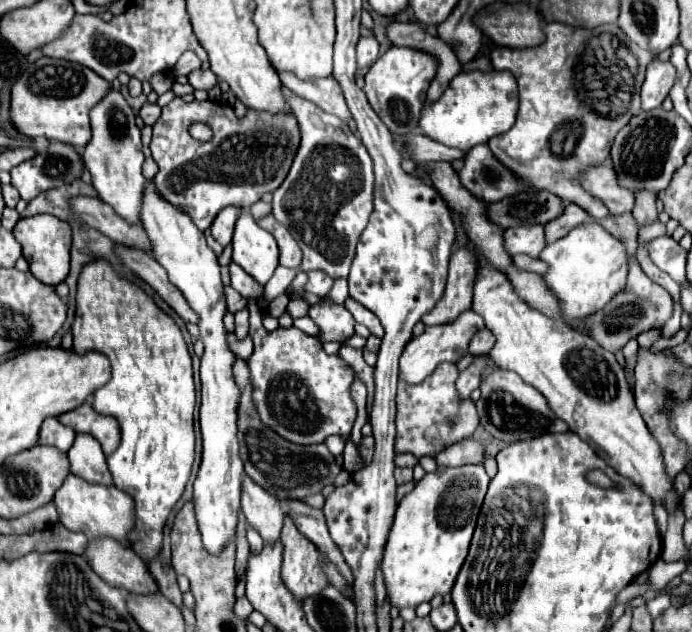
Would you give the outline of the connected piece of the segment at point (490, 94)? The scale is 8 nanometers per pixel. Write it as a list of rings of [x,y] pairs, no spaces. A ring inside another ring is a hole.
[[[461,71],[441,99],[431,107],[423,109],[421,115],[421,129],[423,135],[447,145],[459,147],[469,151],[479,143],[487,143],[491,137],[505,133],[515,123],[515,115],[519,109],[519,95],[517,95],[517,81],[509,71]]]

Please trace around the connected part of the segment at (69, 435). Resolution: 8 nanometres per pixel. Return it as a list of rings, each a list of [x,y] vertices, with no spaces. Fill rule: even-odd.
[[[47,417],[41,425],[39,443],[41,445],[53,445],[61,451],[69,451],[75,441],[75,431],[71,427],[65,427],[59,423],[57,417]]]

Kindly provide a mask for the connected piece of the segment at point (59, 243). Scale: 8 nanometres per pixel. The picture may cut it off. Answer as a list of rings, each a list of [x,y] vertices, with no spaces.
[[[33,215],[19,219],[13,227],[13,237],[23,247],[23,257],[27,259],[31,273],[45,285],[61,283],[69,273],[69,247],[71,247],[71,227],[69,223],[53,217],[53,215]]]

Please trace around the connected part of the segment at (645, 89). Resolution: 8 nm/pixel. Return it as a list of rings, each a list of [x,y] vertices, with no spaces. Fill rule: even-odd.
[[[655,59],[647,67],[645,83],[641,87],[641,107],[645,111],[661,107],[663,99],[669,95],[673,87],[673,81],[675,81],[675,67],[669,61],[661,63],[659,59]]]

